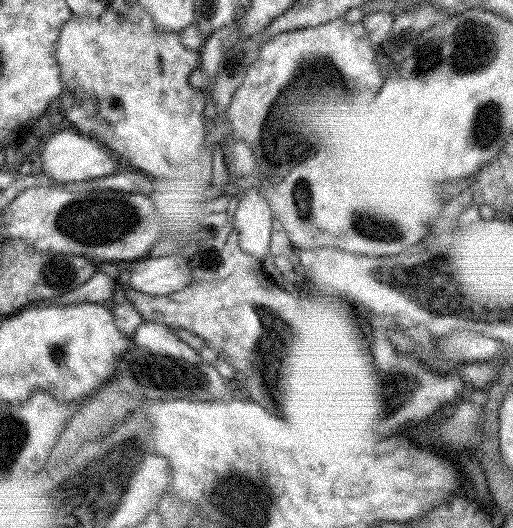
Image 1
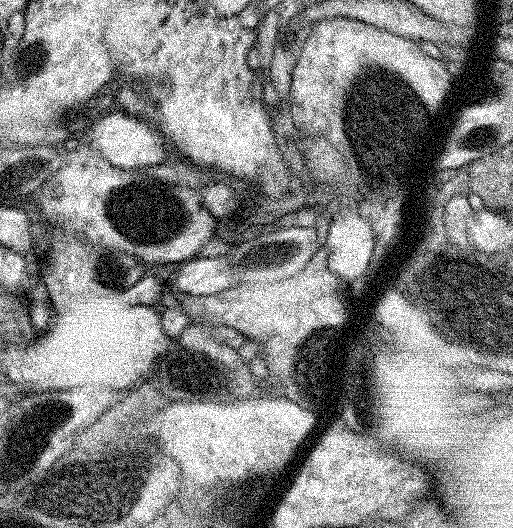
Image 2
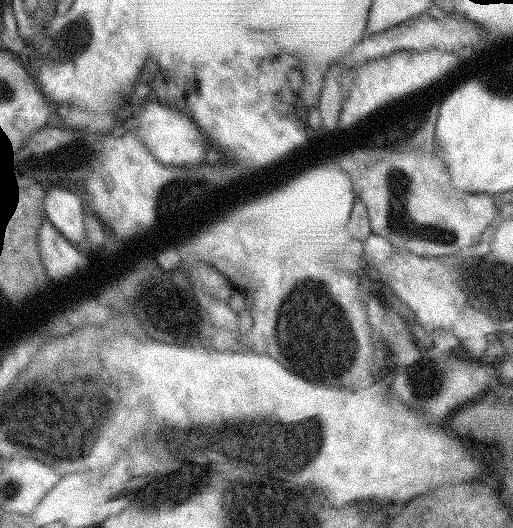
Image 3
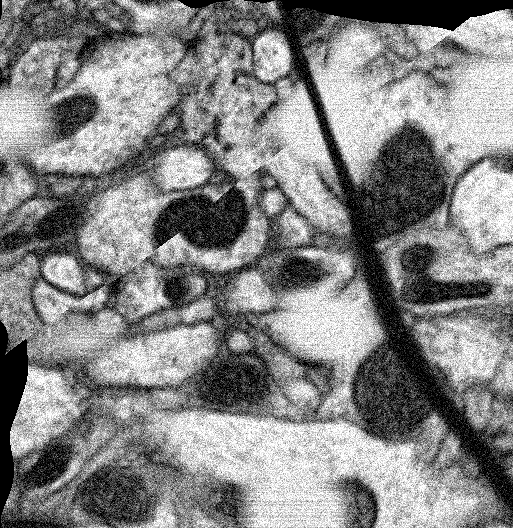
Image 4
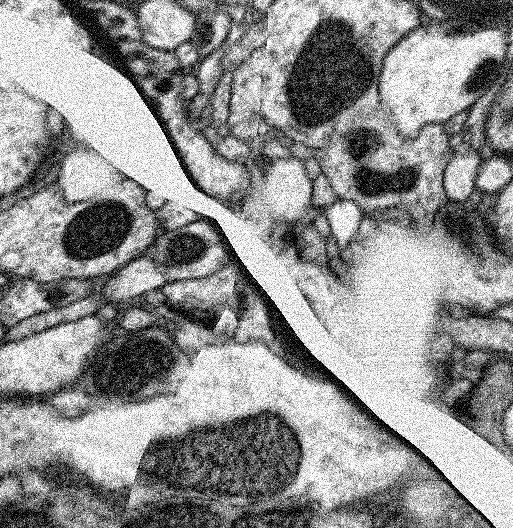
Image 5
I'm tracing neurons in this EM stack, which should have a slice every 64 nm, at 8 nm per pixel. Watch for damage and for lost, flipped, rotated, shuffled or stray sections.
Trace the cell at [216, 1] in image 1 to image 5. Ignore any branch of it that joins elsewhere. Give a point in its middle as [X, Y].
[212, 29]

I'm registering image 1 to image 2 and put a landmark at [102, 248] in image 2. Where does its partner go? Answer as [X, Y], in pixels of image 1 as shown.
[50, 255]

